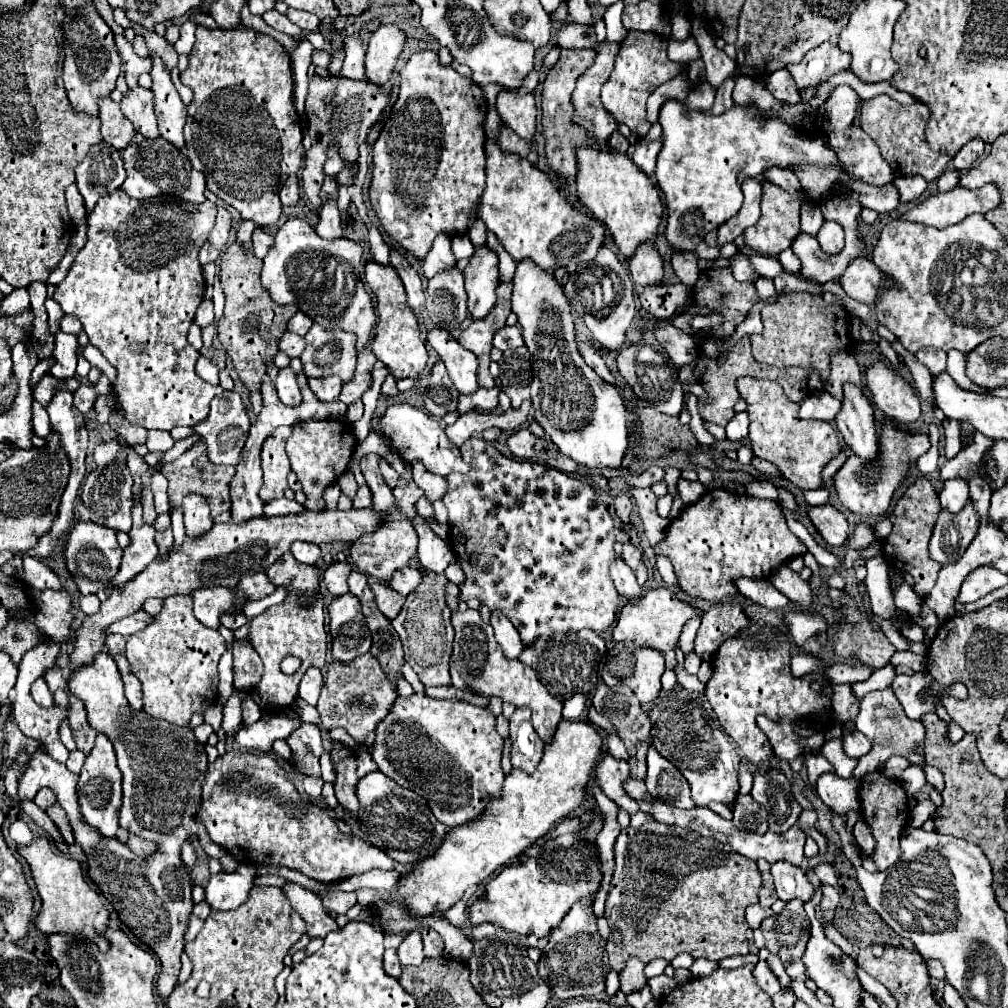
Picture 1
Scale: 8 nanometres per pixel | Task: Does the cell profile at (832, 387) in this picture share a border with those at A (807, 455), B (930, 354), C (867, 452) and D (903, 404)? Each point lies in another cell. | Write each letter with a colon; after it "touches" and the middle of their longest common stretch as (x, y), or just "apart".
A: apart
B: apart
C: touches (855, 386)
D: touches (865, 386)

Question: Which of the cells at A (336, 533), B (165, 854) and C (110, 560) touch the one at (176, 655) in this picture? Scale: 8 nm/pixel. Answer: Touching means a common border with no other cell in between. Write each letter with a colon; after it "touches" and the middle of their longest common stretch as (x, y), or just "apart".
A: touches (176, 594)
B: touches (164, 719)
C: apart

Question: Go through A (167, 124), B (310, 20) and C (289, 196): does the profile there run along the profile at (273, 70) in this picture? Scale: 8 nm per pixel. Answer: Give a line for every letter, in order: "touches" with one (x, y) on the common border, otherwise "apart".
A: touches (183, 130)
B: apart
C: touches (283, 185)

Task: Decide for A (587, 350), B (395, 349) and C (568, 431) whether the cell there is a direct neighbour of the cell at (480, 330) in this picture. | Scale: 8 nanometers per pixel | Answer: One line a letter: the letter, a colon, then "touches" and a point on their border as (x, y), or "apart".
A: apart
B: apart
C: touches (510, 296)

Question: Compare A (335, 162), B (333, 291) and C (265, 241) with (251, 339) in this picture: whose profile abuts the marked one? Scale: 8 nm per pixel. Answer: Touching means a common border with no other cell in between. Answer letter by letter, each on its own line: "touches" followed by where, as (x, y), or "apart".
A: apart
B: touches (269, 293)
C: touches (257, 255)

